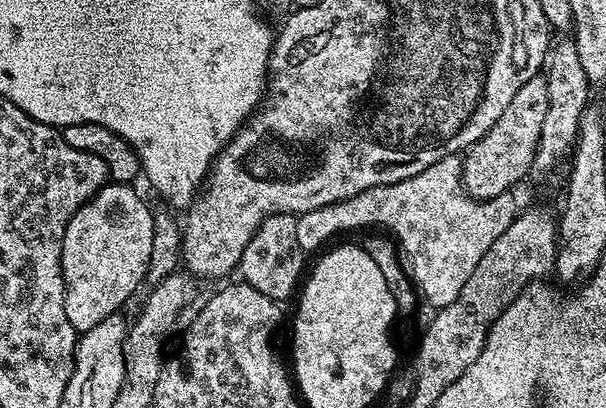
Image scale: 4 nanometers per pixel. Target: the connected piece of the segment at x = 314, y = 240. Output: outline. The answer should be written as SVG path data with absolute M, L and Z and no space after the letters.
M452 153L446 155L445 158L437 161L433 165L429 165L421 173L417 173L413 177L408 179L402 179L396 183L390 183L389 185L377 185L373 189L365 189L363 193L357 193L357 197L349 197L345 201L337 201L333 205L325 205L321 209L313 209L309 213L298 216L295 224L297 225L297 245L301 245L301 249L304 253L311 253L311 251L318 252L319 246L322 243L330 244L338 231L359 231L364 229L382 229L386 234L390 235L395 240L396 244L401 248L401 258L403 261L403 268L407 270L407 274L410 275L412 283L415 284L418 294L423 295L432 303L432 308L438 309L449 305L453 301L457 301L457 297L461 293L461 289L465 285L465 281L469 281L469 277L473 277L473 269L477 269L477 261L481 261L481 257L485 257L485 253L489 249L489 245L493 245L493 241L497 241L497 237L501 237L501 233L505 233L505 229L509 229L509 225L515 220L517 214L517 206L515 207L514 194L508 193L505 195L498 195L492 199L474 199L472 195L469 195L465 188L463 188L463 161L458 154Z

